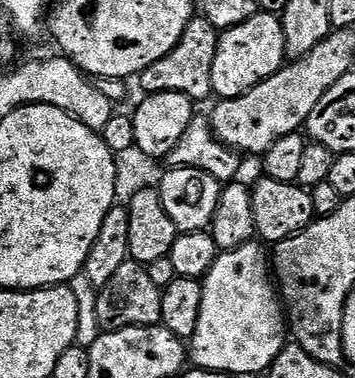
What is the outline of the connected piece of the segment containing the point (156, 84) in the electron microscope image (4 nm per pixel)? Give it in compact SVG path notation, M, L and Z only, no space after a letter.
M194 17L186 25L178 45L166 53L154 65L150 65L145 71L140 72L141 92L153 95L154 93L182 93L194 101L200 101L207 95L213 94L212 74L214 73L214 57L218 49L218 41L221 32L210 21L203 17Z

